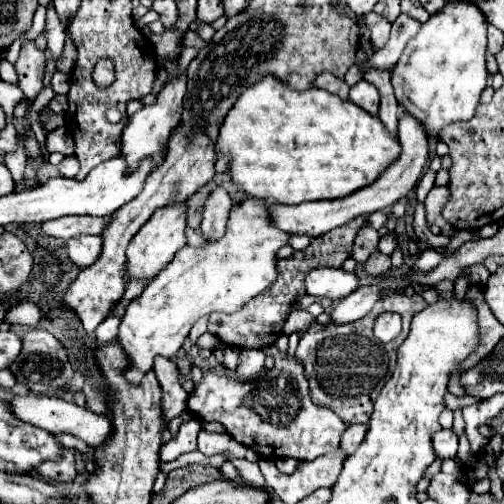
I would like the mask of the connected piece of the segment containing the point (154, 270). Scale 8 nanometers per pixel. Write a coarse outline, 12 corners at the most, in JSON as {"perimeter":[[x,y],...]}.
{"perimeter":[[185,203],[153,213],[127,247],[125,281],[153,279],[185,247]]}

